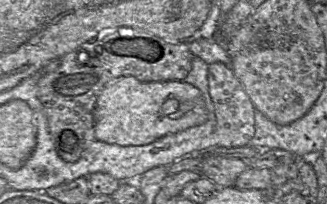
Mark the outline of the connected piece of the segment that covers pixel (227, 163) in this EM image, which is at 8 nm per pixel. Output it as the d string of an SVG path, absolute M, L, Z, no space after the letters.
M212 156L202 159L203 176L213 181L218 187L233 187L237 177L249 168L240 158Z

